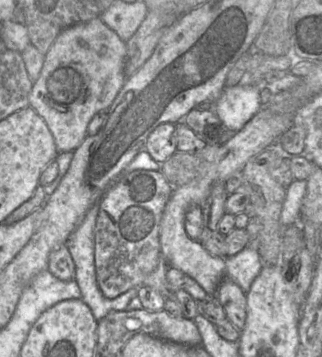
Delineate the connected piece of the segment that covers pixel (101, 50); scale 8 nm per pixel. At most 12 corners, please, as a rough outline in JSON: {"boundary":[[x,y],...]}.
{"boundary":[[100,17],[64,29],[29,106],[74,151],[125,83]]}

